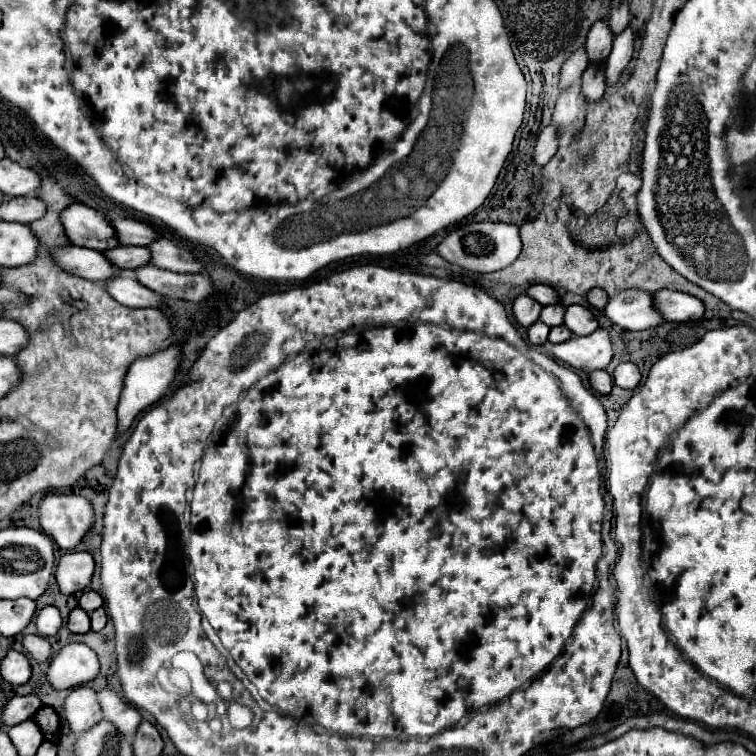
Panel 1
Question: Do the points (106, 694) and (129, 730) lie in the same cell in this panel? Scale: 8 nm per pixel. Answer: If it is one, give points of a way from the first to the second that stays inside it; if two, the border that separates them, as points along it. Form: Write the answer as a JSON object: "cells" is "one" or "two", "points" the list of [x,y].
{"cells":"one","points":[[112,713]]}

